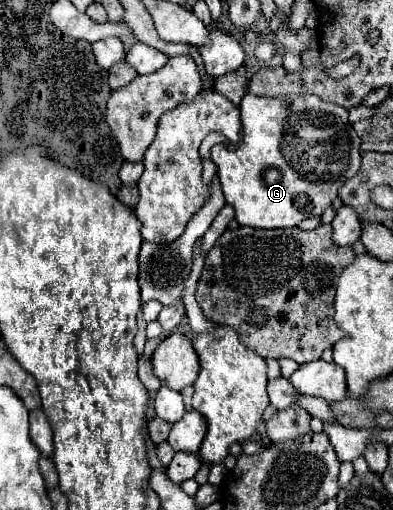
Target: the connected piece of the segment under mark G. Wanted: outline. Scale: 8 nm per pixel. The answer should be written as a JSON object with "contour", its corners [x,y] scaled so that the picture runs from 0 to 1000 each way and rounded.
{"contour":[[[623,182],[608,214],[613,214],[618,269],[613,269],[613,280],[603,284],[603,292],[578,292],[578,284],[542,284],[542,292],[537,292],[542,320],[557,331],[557,347],[562,347],[562,367],[567,367],[573,394],[598,410],[598,429],[608,433],[608,441],[634,441],[634,445],[659,445],[659,449],[756,445],[771,429],[796,425],[796,422],[817,422],[827,414],[827,406],[842,402],[858,390],[858,371],[913,335],[913,320],[919,320],[919,273],[908,273],[908,261],[898,257],[898,249],[888,241],[883,214],[873,214],[873,210],[863,210],[852,202],[832,202],[832,198],[822,198],[822,194],[802,190],[802,186],[746,186],[746,190],[690,194],[690,190],[659,190],[659,186],[644,186],[644,182]]]}

